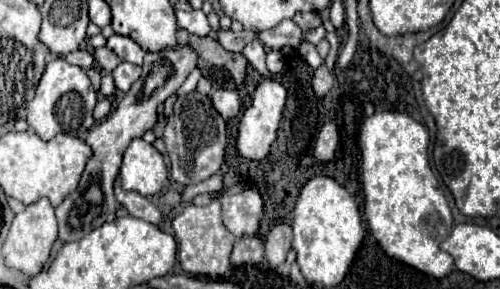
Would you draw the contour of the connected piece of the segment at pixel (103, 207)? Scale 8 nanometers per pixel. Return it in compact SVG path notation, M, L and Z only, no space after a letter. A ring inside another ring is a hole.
M187 44L177 50L163 50L157 54L147 52L143 60L143 76L133 84L133 88L123 96L119 102L119 108L107 116L105 122L97 124L87 134L87 144L93 148L93 158L87 162L87 168L81 176L81 182L77 190L63 200L63 204L57 208L57 220L59 220L59 240L71 242L81 240L91 230L105 224L107 216L115 210L117 200L113 194L113 182L117 178L117 170L121 168L121 156L127 144L133 138L141 138L145 130L153 128L157 122L157 104L165 102L171 94L179 90L179 86L185 82L189 72L197 66L197 52L189 48Z

